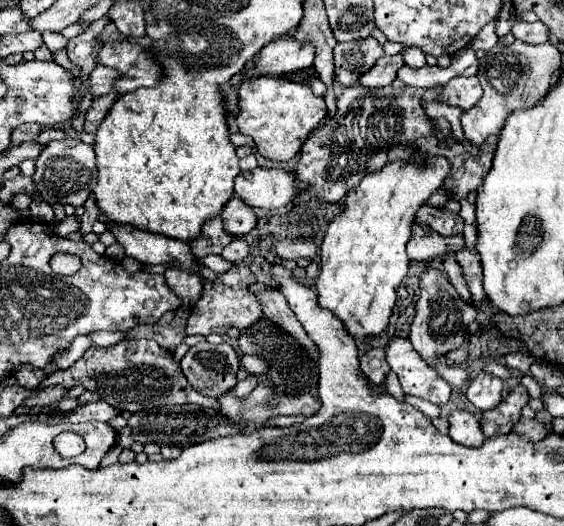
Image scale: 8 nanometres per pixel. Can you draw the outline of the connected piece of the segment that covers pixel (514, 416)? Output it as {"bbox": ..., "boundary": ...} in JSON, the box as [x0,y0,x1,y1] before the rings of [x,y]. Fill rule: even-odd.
{"bbox":[480,385,528,437],"boundary":[[[516,385],[510,395],[504,399],[504,403],[500,403],[496,409],[482,413],[480,423],[482,423],[482,431],[484,437],[496,437],[496,435],[504,435],[510,433],[512,427],[518,423],[520,419],[520,411],[522,407],[528,403],[528,391],[524,385]]]}

